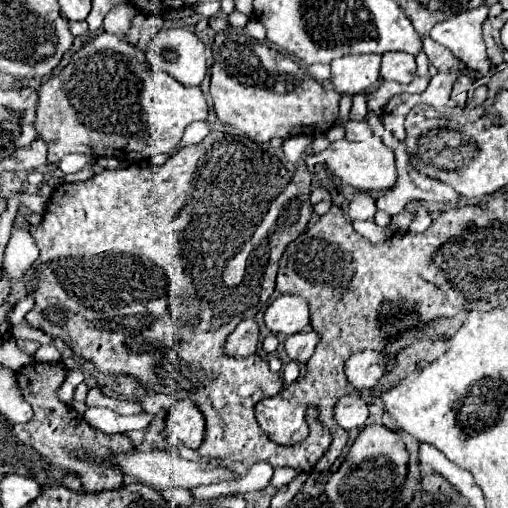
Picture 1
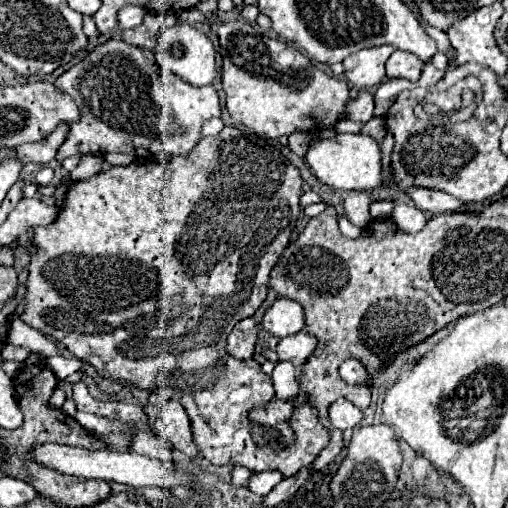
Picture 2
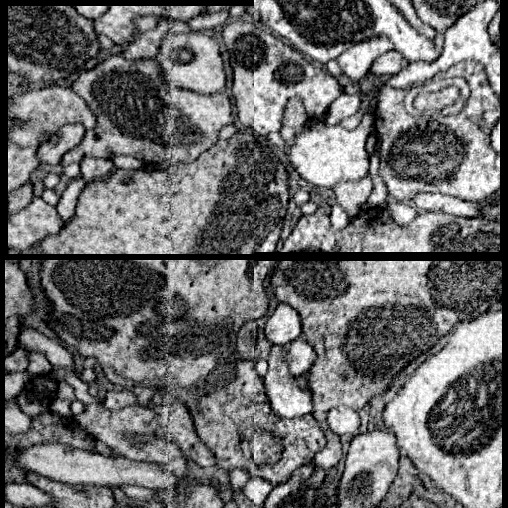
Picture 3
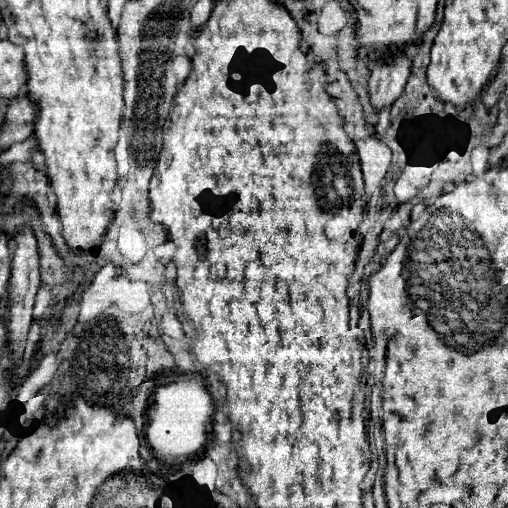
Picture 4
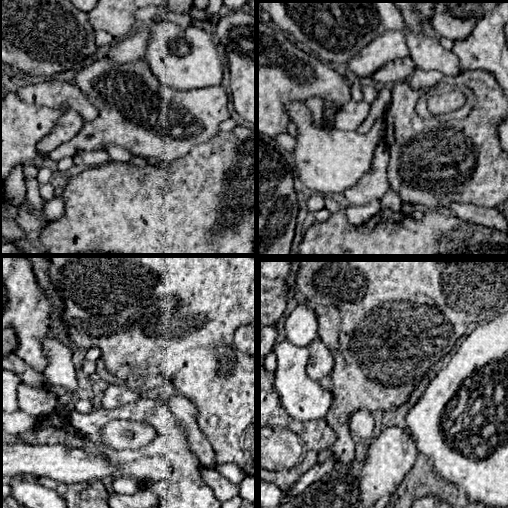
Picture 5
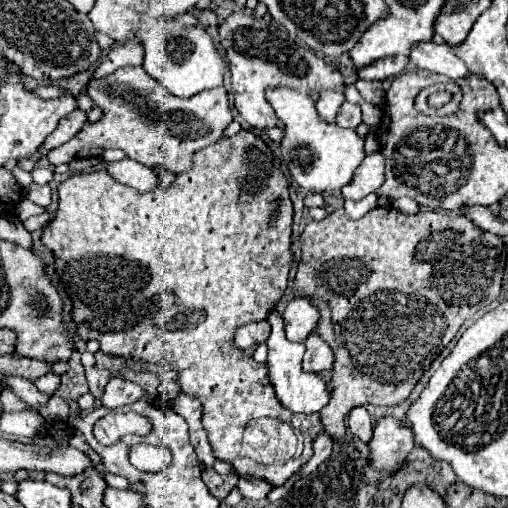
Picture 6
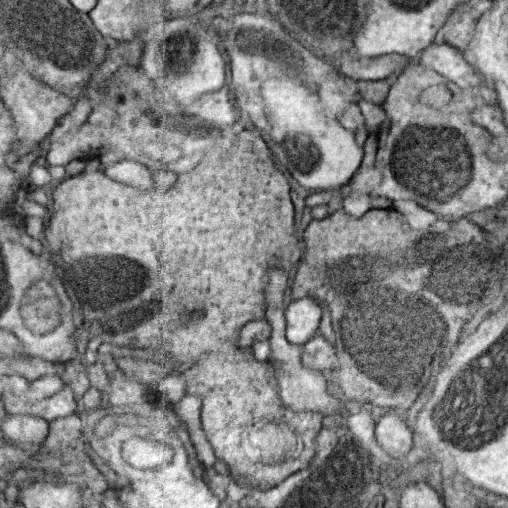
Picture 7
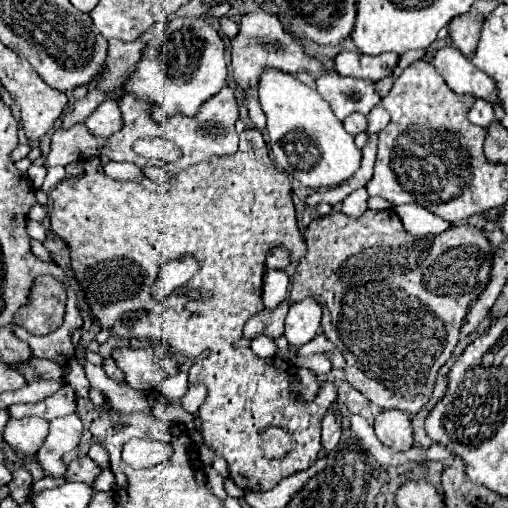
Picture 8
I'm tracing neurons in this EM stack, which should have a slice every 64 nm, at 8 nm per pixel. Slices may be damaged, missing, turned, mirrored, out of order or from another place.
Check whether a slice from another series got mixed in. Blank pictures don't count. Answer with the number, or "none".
4

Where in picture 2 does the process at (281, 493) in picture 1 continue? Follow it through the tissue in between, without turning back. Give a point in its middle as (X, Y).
(286, 487)

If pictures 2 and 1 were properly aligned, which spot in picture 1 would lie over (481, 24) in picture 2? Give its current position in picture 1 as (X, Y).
(472, 28)

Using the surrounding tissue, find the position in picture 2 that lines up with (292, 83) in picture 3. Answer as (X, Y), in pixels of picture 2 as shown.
(300, 85)

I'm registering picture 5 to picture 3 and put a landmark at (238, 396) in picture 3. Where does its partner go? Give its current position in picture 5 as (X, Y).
(236, 394)

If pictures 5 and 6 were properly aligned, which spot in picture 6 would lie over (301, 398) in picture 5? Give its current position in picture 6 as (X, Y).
(294, 390)

